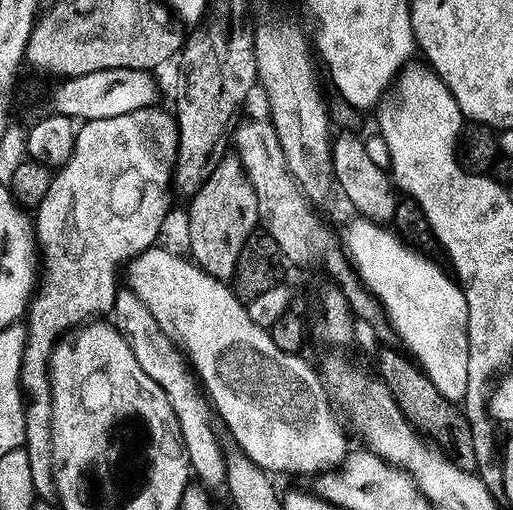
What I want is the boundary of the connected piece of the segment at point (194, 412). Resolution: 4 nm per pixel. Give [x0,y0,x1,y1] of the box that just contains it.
[112,291,226,490]

